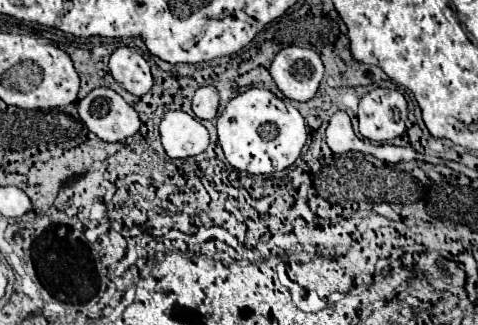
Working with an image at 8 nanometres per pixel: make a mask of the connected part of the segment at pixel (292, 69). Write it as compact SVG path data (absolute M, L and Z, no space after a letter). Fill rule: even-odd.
M286 46L276 54L270 66L270 74L286 98L306 102L314 98L318 90L324 74L324 64L314 50Z

